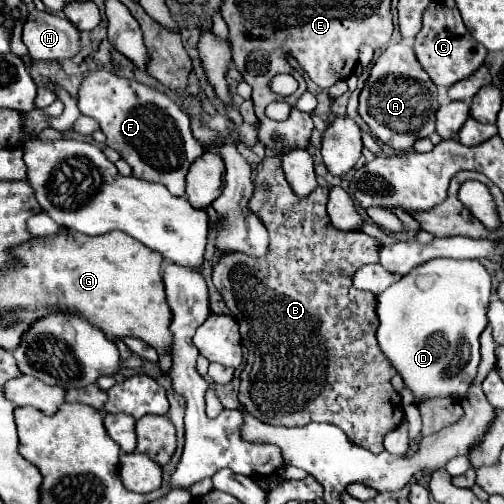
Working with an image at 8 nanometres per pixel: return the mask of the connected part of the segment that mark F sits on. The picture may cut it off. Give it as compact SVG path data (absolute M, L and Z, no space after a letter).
M108 71L86 73L80 95L80 111L100 123L100 129L106 135L106 145L120 153L120 157L132 167L134 177L162 183L172 195L184 195L188 167L204 153L204 149L200 149L200 141L192 137L188 115L172 97Z

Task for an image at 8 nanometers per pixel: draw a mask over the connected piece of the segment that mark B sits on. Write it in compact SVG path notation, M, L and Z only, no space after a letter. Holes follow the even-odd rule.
M264 157L256 167L254 193L248 207L260 219L266 219L270 251L264 257L216 251L212 281L224 297L226 307L236 317L244 345L250 357L254 357L250 389L246 389L246 381L240 383L238 401L242 407L258 421L276 427L304 427L312 421L332 423L340 427L354 445L378 454L384 451L382 441L386 433L396 429L404 419L404 411L400 395L390 385L394 369L376 341L376 297L354 289L352 275L360 265L378 263L382 243L360 231L336 229L326 213L326 203L326 187L318 187L308 199L298 199L282 173L280 157ZM262 183L270 185L270 193L264 191Z

